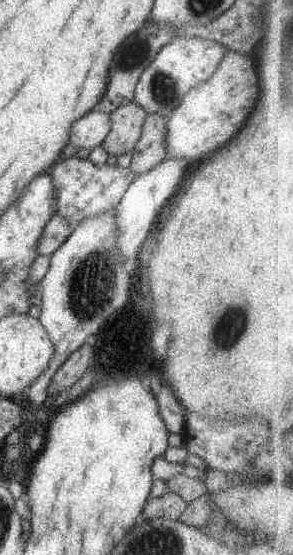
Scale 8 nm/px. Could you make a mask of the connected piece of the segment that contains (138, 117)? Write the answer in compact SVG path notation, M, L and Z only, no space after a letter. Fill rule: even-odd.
M134 101L109 113L111 130L101 143L106 153L118 157L132 152L142 135L147 115L147 111Z

